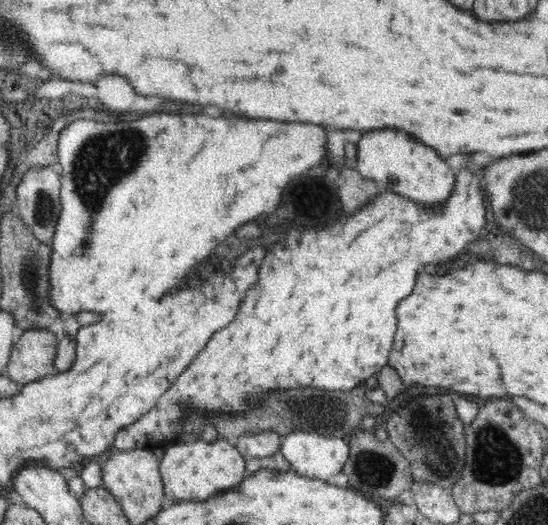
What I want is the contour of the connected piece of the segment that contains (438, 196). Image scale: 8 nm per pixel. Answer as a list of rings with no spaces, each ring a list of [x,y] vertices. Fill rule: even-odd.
[[[380,129],[362,133],[357,142],[357,159],[357,171],[362,176],[373,180],[383,190],[402,195],[420,206],[441,207],[456,185],[456,175],[447,161],[434,148],[418,142],[404,130]]]

